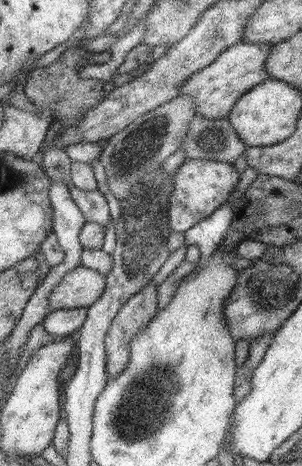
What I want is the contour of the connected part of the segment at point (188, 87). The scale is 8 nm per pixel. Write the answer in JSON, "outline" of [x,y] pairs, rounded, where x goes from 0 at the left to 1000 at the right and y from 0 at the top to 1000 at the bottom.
{"outline":[[[801,90],[745,103],[689,142],[629,161],[603,178],[586,206],[636,210],[642,245],[662,245],[675,253],[752,253],[768,225],[788,208],[801,206],[828,187],[887,170],[874,150],[874,127],[887,118],[901,94],[887,90]]]}

